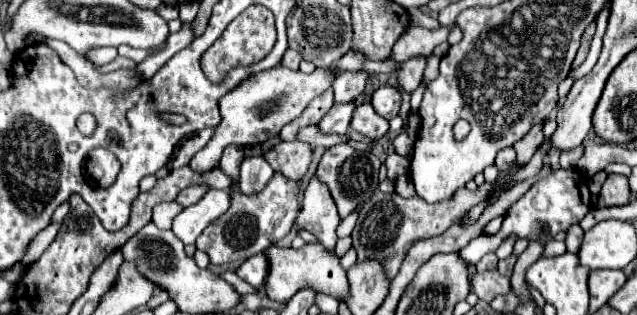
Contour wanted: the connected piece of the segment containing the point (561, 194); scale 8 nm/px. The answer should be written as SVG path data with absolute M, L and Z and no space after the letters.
M558 169L550 173L548 177L536 181L506 213L506 219L500 227L498 233L494 235L478 235L460 251L460 257L468 263L478 263L482 255L494 253L508 237L516 239L528 239L528 241L540 241L542 245L548 245L558 231L568 231L572 223L580 223L584 215L590 211L592 201L590 201L590 191L586 179L576 171L576 169Z

